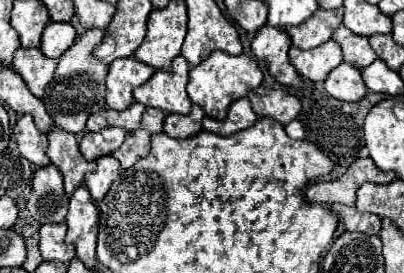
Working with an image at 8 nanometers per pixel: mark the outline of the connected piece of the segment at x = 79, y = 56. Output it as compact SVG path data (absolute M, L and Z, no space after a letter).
M88 30L82 34L78 42L74 42L58 62L58 68L54 72L52 82L48 84L48 92L44 92L42 102L46 104L48 114L54 118L54 124L66 132L78 134L86 128L86 120L90 114L104 110L104 78L108 74L108 66L102 64L92 56L92 50L100 44L104 32L102 30Z

